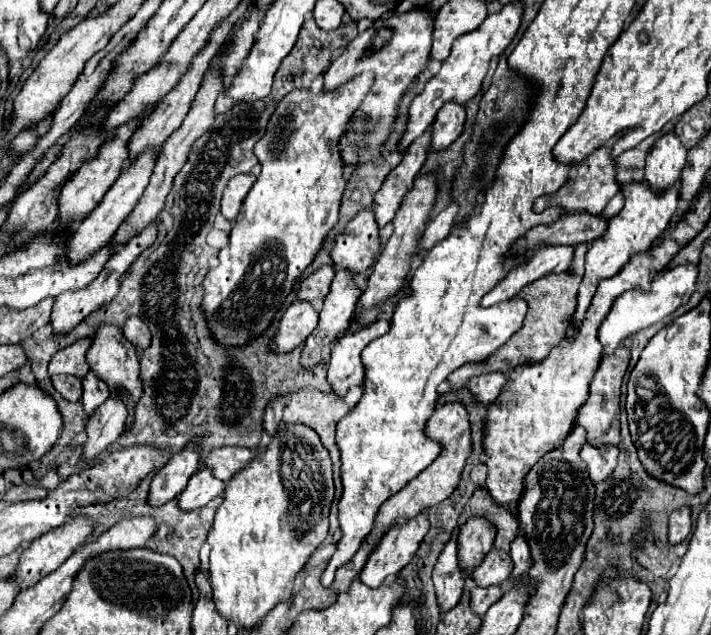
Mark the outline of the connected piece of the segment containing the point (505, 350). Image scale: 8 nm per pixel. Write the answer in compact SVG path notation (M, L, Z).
M563 272L563 274L541 276L533 284L525 286L521 296L525 296L529 300L529 312L527 312L525 322L523 322L521 330L517 332L517 336L511 336L505 342L505 346L497 348L497 352L493 352L489 356L489 360L485 360L481 364L465 364L457 372L453 372L453 376L449 376L451 388L457 390L457 388L465 386L473 376L479 376L479 374L487 374L487 372L495 372L495 370L501 370L501 372L509 374L517 366L543 362L549 356L549 352L565 338L565 332L569 330L569 322L575 314L579 282L581 282L581 276L571 274L571 272Z

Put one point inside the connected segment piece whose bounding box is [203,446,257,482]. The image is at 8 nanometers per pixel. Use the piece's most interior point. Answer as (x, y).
(226, 462)

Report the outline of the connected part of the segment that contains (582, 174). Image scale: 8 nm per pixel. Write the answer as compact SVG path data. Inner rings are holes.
M609 140L609 144L597 148L595 152L591 152L583 162L581 168L577 168L577 172L573 172L573 176L553 194L549 196L541 196L535 200L535 212L543 212L549 206L565 206L569 208L569 212L591 212L591 214L601 214L603 208L607 206L607 202L619 192L619 182L617 182L617 160L611 156L615 140Z

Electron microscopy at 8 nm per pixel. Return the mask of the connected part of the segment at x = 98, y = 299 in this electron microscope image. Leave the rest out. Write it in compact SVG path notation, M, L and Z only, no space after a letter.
M149 224L149 228L145 228L145 232L139 232L133 240L129 240L129 244L125 244L125 248L119 248L105 264L105 268L99 272L99 276L93 280L93 284L89 284L89 288L83 288L81 292L65 292L65 296L57 296L55 304L53 304L53 314L51 314L51 326L53 326L53 336L65 336L69 334L73 328L77 328L91 312L95 312L97 308L109 304L109 300L113 300L119 292L121 286L121 276L129 270L129 266L135 262L135 258L147 250L153 240L157 236L157 224Z

